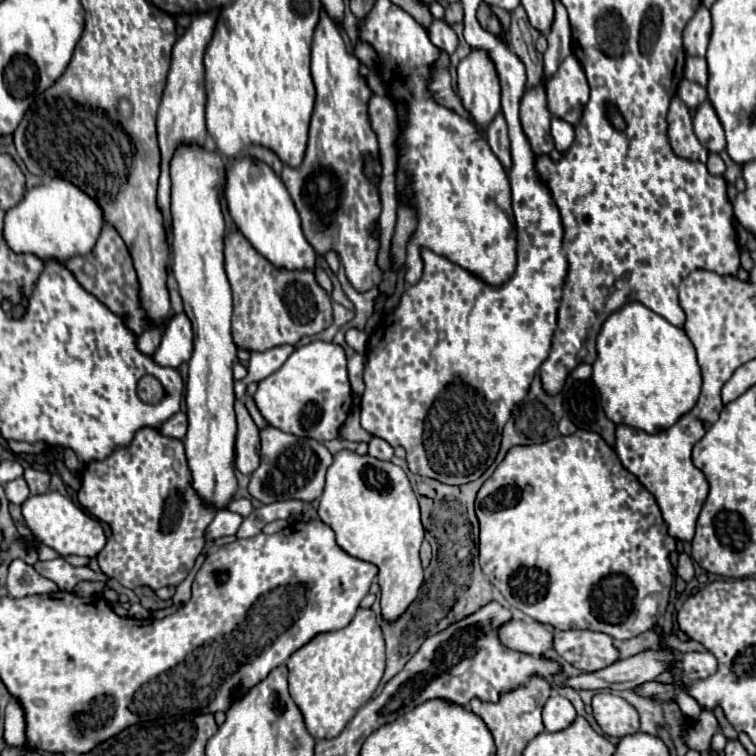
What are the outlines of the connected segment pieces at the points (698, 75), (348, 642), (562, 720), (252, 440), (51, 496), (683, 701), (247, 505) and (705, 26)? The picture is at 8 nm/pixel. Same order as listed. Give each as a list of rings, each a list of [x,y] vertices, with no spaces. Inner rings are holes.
[[[687,58],[687,62],[685,62],[685,76],[687,76],[689,80],[695,80],[697,84],[705,86],[705,84],[707,84],[705,58]]]
[[[359,608],[355,618],[341,630],[311,638],[287,660],[289,692],[299,706],[313,738],[335,738],[355,712],[377,690],[385,670],[385,640],[373,610]]]
[[[551,694],[543,706],[543,724],[545,724],[545,730],[549,732],[559,732],[567,728],[567,724],[571,724],[575,716],[577,712],[573,704],[561,694]]]
[[[235,402],[237,412],[237,444],[235,466],[241,474],[253,474],[259,468],[259,428],[241,402]]]
[[[47,492],[41,496],[29,496],[23,506],[23,524],[31,530],[39,544],[51,546],[59,556],[89,556],[95,558],[105,546],[105,534],[99,520],[91,518],[85,510],[75,506],[67,496],[59,492]]]
[[[681,692],[681,694],[677,696],[677,704],[679,704],[679,708],[681,708],[681,714],[683,714],[687,720],[697,718],[699,712],[701,712],[701,706],[697,704],[697,700],[695,700],[693,696],[685,694],[685,692]]]
[[[235,498],[235,500],[229,504],[229,510],[231,510],[231,512],[237,512],[237,514],[241,514],[241,516],[249,516],[251,510],[253,510],[253,506],[251,506],[251,502],[249,502],[247,498]]]
[[[699,6],[695,16],[683,30],[683,46],[689,56],[705,56],[711,38],[711,14],[709,8]]]

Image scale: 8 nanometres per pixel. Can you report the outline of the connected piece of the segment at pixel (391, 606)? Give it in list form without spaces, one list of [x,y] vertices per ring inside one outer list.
[[[341,450],[333,456],[333,464],[327,468],[319,518],[333,528],[337,544],[347,554],[379,568],[383,618],[395,620],[395,616],[401,616],[407,610],[407,604],[417,598],[423,584],[419,548],[425,530],[407,474],[393,462],[377,460],[369,454],[359,456],[353,450]]]

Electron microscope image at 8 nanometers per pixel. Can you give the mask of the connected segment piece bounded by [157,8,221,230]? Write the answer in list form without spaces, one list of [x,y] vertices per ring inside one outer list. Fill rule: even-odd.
[[[213,8],[205,14],[195,16],[191,26],[185,30],[185,34],[175,42],[173,56],[171,56],[171,68],[167,76],[167,86],[163,90],[159,114],[157,114],[157,134],[159,134],[159,148],[161,148],[161,178],[159,178],[159,194],[157,202],[165,216],[165,226],[169,230],[169,204],[171,204],[171,178],[169,178],[169,160],[175,152],[175,148],[181,142],[193,142],[203,144],[207,136],[205,128],[205,66],[203,66],[203,54],[205,48],[213,36],[213,30],[217,26],[217,18],[221,14],[221,8]]]

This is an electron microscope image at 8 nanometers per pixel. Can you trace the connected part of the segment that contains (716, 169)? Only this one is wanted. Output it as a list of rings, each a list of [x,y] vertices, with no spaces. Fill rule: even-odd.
[[[709,154],[705,166],[707,166],[709,174],[723,174],[723,172],[725,172],[725,164],[723,164],[723,160],[719,158],[719,154]]]

